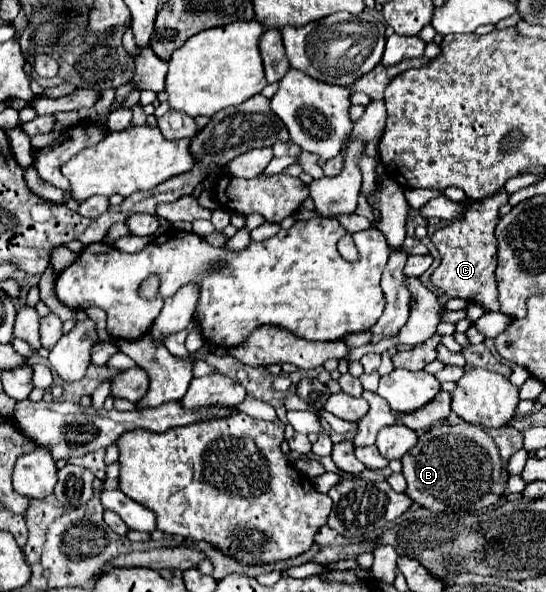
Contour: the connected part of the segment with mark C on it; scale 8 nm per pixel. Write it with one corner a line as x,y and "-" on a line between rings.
501,189
497,197
485,197
473,201
465,215
441,229
431,237
435,249
441,255
441,265
433,271
431,281
435,287
445,291
449,297
461,297
471,303
479,303
489,311
499,311
497,285
495,285
495,267
497,267
497,243
495,243
495,225
499,221
497,211
509,201
509,193

